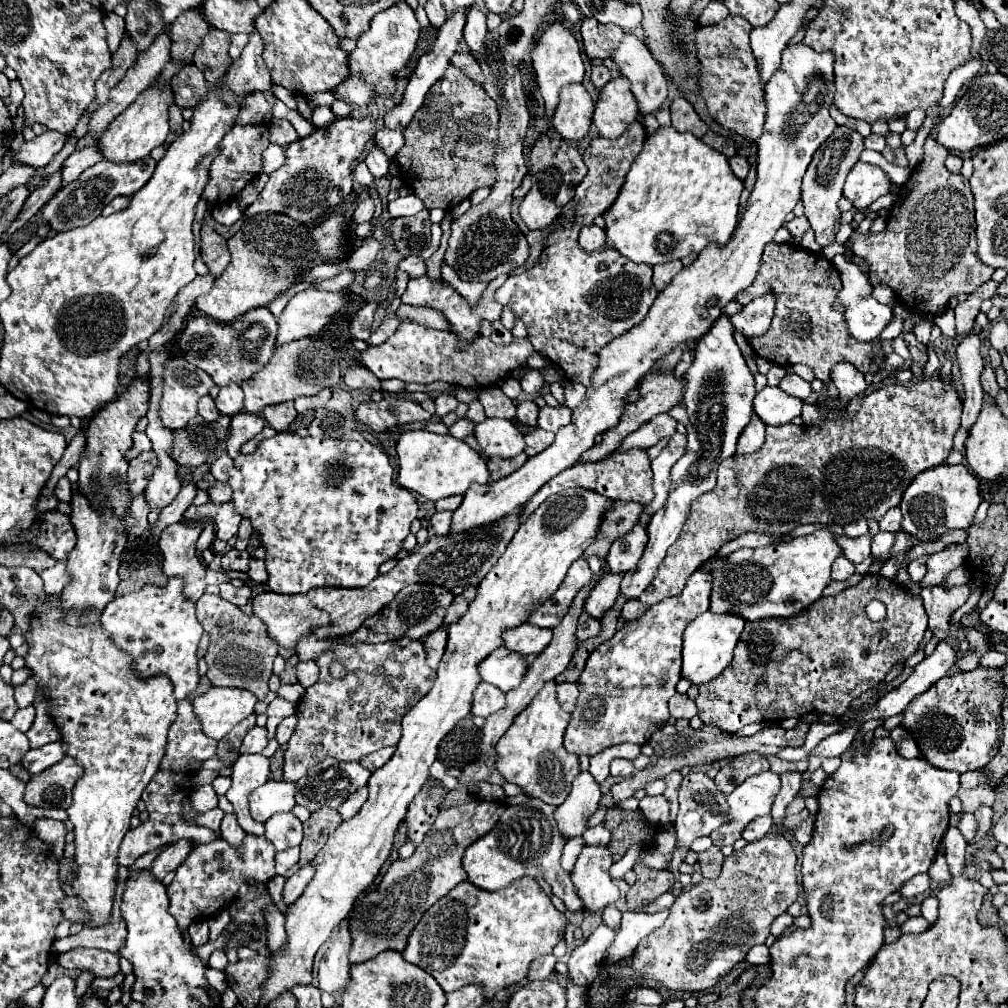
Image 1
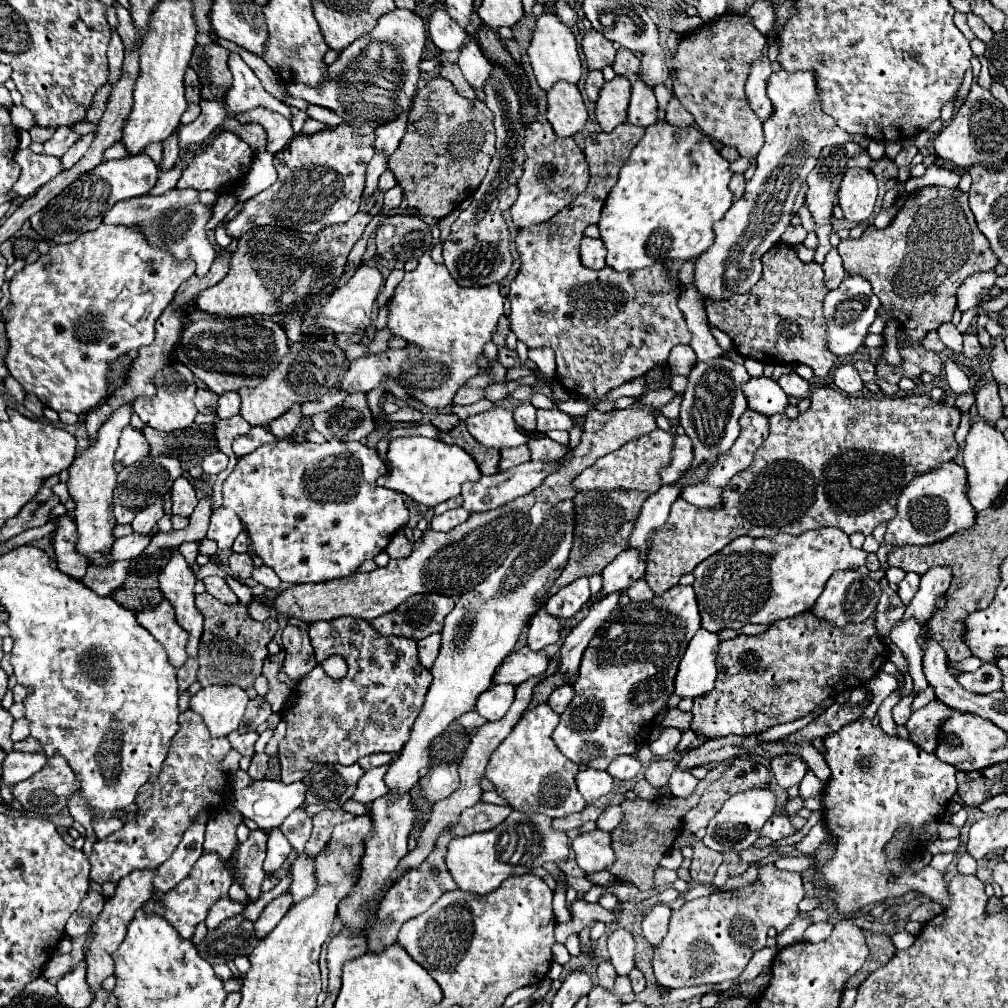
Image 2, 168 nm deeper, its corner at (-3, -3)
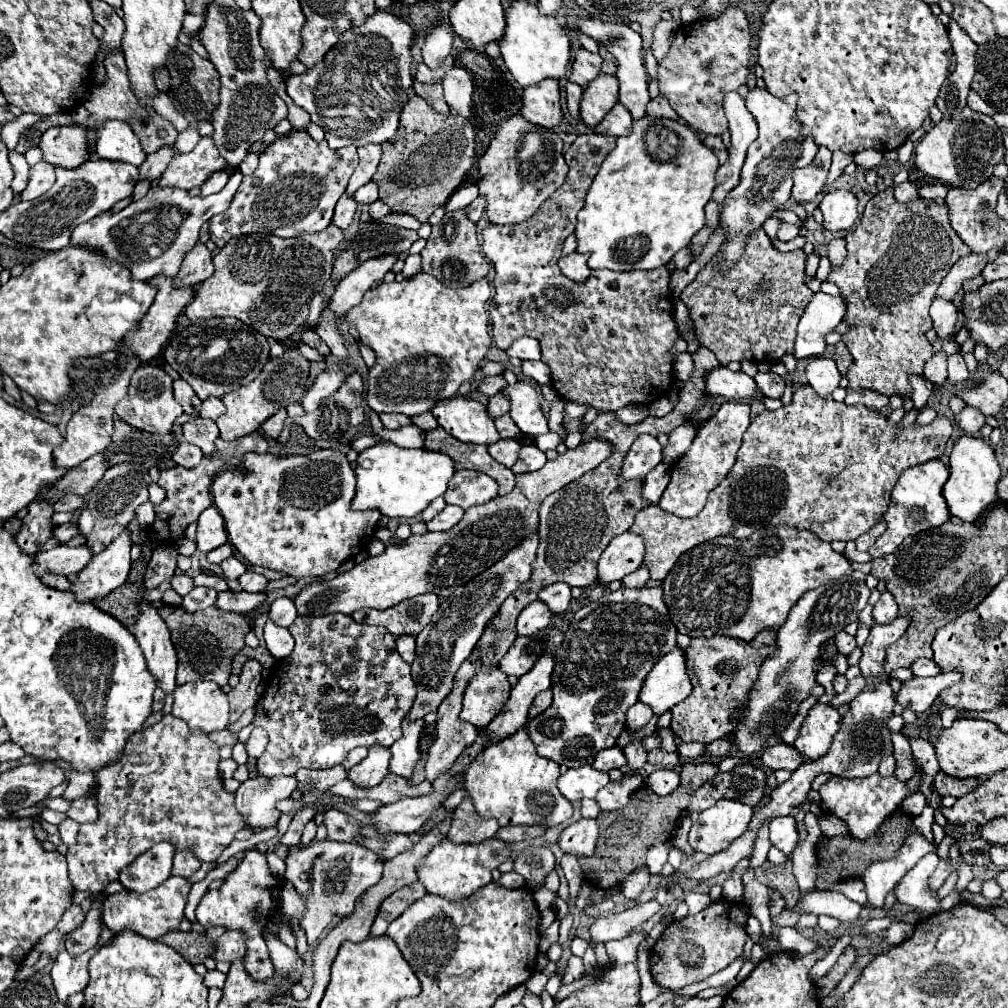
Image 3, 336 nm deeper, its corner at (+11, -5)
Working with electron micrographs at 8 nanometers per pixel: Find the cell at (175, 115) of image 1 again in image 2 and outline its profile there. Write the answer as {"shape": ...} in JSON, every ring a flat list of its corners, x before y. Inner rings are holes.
{"shape":[[173,132,165,142,163,142,163,150,165,150,165,154,163,154,163,160,161,160,161,170,167,170,167,168,171,168,175,162,177,162,177,158,179,158,179,154,181,154,181,148,179,148,179,134,177,132]]}

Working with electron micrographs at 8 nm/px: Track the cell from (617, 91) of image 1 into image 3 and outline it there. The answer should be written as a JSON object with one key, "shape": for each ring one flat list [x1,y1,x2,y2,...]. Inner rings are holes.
{"shape":[[599,74,583,90,581,120,591,128,597,126,603,120,603,116,617,104,617,98,619,98,617,78,609,74]]}

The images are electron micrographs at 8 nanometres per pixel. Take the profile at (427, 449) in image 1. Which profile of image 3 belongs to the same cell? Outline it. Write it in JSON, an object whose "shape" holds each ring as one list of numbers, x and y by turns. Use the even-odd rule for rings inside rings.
{"shape":[[377,442,357,456,357,486,351,510,379,510,387,518,413,518,423,512,431,500,443,496,455,474,453,460,447,454,425,448,409,450,395,444]]}

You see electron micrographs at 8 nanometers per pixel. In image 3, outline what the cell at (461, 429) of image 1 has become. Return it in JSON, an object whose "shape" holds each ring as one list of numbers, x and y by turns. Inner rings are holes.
{"shape":[[363,434,363,436,357,436,353,442,351,442,351,448,355,450,355,452,363,452,365,448,369,448,371,444,377,444,379,440,377,438,373,438,373,436,369,436,369,434]]}

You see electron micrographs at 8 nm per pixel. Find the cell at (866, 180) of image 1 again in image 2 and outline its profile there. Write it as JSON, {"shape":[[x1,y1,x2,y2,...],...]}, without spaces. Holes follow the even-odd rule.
{"shape":[[851,168,839,188,839,206,849,222,865,222,871,218,877,200,877,178,871,170]]}

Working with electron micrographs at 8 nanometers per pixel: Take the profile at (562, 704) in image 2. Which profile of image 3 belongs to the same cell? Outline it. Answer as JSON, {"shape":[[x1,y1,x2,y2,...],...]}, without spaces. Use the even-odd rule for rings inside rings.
{"shape":[[543,690,543,692,539,692,539,694,535,696,535,700,533,700,531,708,529,708,529,718,535,718,535,716,537,716,537,714,541,714,543,710,547,710,547,708,549,708,551,698,553,698,551,690]]}

